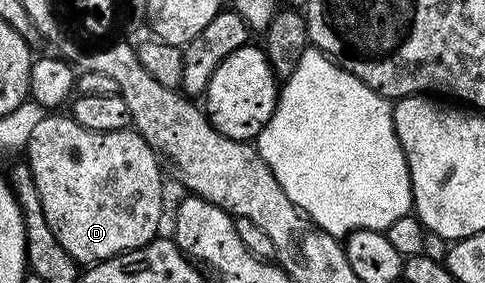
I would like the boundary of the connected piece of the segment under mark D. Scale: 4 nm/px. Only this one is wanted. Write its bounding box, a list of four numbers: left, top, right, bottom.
[26,113,164,265]

